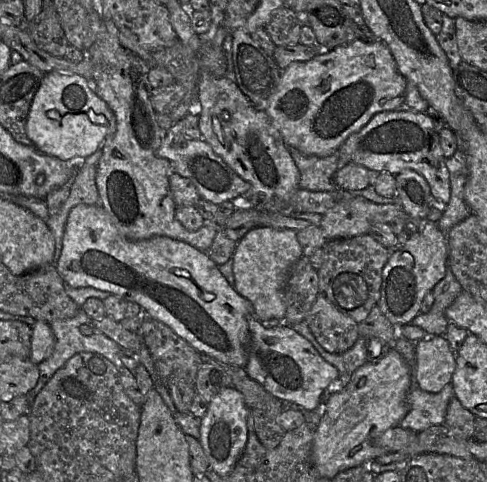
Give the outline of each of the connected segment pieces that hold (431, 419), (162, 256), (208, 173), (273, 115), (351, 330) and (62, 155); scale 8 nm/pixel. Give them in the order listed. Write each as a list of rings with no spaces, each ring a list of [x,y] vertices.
[[[413,368],[412,386],[406,399],[407,413],[399,426],[420,432],[434,425],[444,424],[446,411],[453,397],[454,388],[451,383],[437,393],[426,392],[418,388]]]
[[[78,204],[70,211],[64,236],[62,251],[57,260],[56,269],[68,286],[74,288],[93,287],[99,290],[107,291],[111,295],[121,297],[127,301],[139,304],[144,311],[152,318],[168,325],[173,331],[186,340],[192,347],[199,351],[203,356],[207,356],[208,360],[216,360],[222,365],[232,365],[237,367],[245,367],[248,359],[248,345],[250,341],[249,317],[254,317],[253,307],[250,301],[241,296],[234,286],[231,286],[224,275],[220,272],[218,265],[208,256],[207,252],[201,251],[194,246],[167,236],[154,236],[144,240],[130,240],[124,237],[113,223],[109,214],[99,205]]]
[[[183,121],[172,123],[157,150],[157,155],[170,162],[170,171],[189,178],[195,185],[201,198],[217,205],[232,201],[250,193],[250,184],[234,172],[202,138],[188,138],[183,132]]]
[[[359,38],[348,44],[338,46],[334,49],[324,50],[324,52],[318,54],[309,61],[295,62],[287,66],[285,69],[282,70],[279,82],[275,90],[268,97],[264,105],[257,108],[262,109],[267,113],[271,120],[271,123],[278,130],[288,147],[296,148],[305,155],[326,157],[336,153],[344,144],[344,142],[349,138],[349,136],[358,132],[362,127],[364,127],[375,114],[384,111],[399,110],[400,106],[404,103],[406,81],[407,79],[398,70],[398,67],[391,55],[391,52],[383,42],[375,38]]]
[[[320,293],[305,322],[319,344],[330,353],[346,352],[360,337],[359,323],[339,311]]]
[[[45,73],[27,119],[28,137],[38,151],[63,161],[87,158],[112,140],[115,129],[115,114],[85,77]]]

